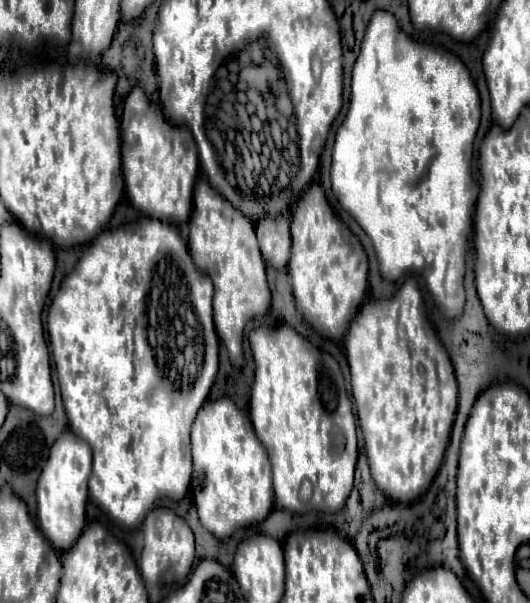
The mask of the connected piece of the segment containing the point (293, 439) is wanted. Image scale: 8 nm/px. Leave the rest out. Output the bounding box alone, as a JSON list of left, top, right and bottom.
[249,321,357,513]

